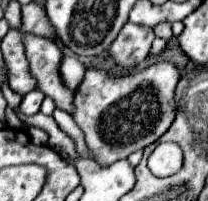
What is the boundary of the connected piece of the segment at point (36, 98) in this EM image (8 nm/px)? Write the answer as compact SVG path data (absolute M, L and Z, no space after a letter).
M33 89L31 93L27 93L25 97L23 97L23 101L21 101L21 113L23 115L35 115L37 111L39 111L39 105L41 105L41 101L43 101L43 93L41 91L37 91L37 89Z

